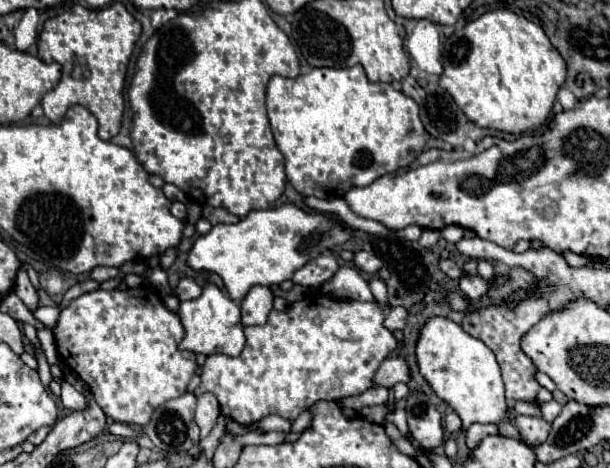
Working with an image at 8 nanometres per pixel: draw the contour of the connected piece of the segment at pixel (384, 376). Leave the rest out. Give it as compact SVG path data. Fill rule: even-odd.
M399 356L387 358L381 362L379 370L373 376L373 388L379 388L379 386L393 388L397 382L409 382L409 368L405 360Z

